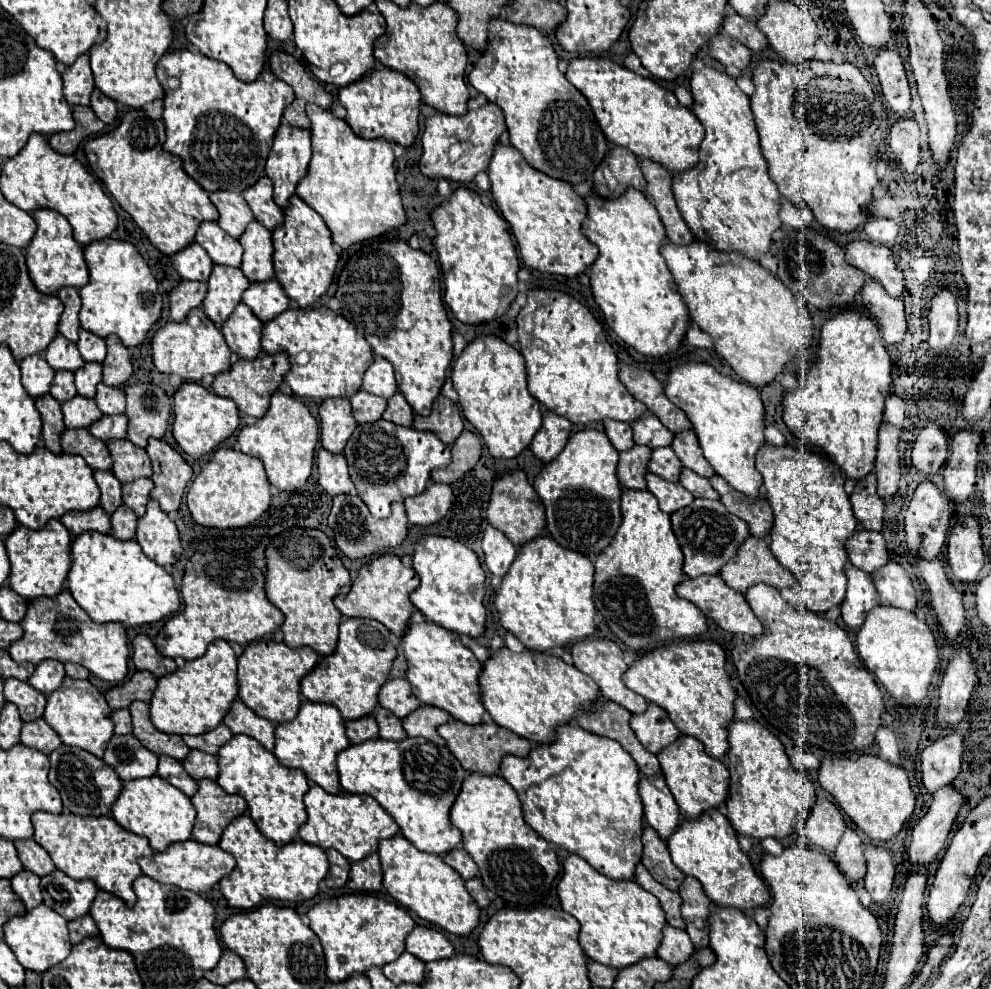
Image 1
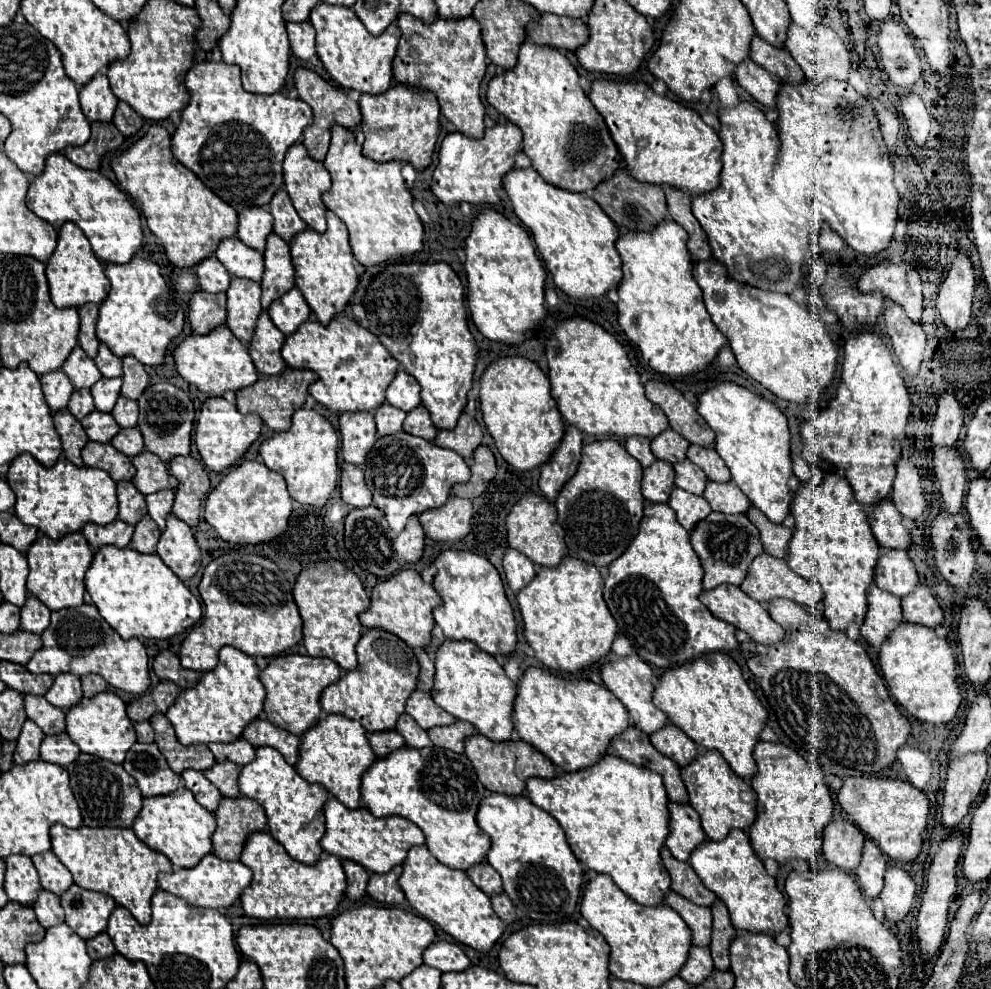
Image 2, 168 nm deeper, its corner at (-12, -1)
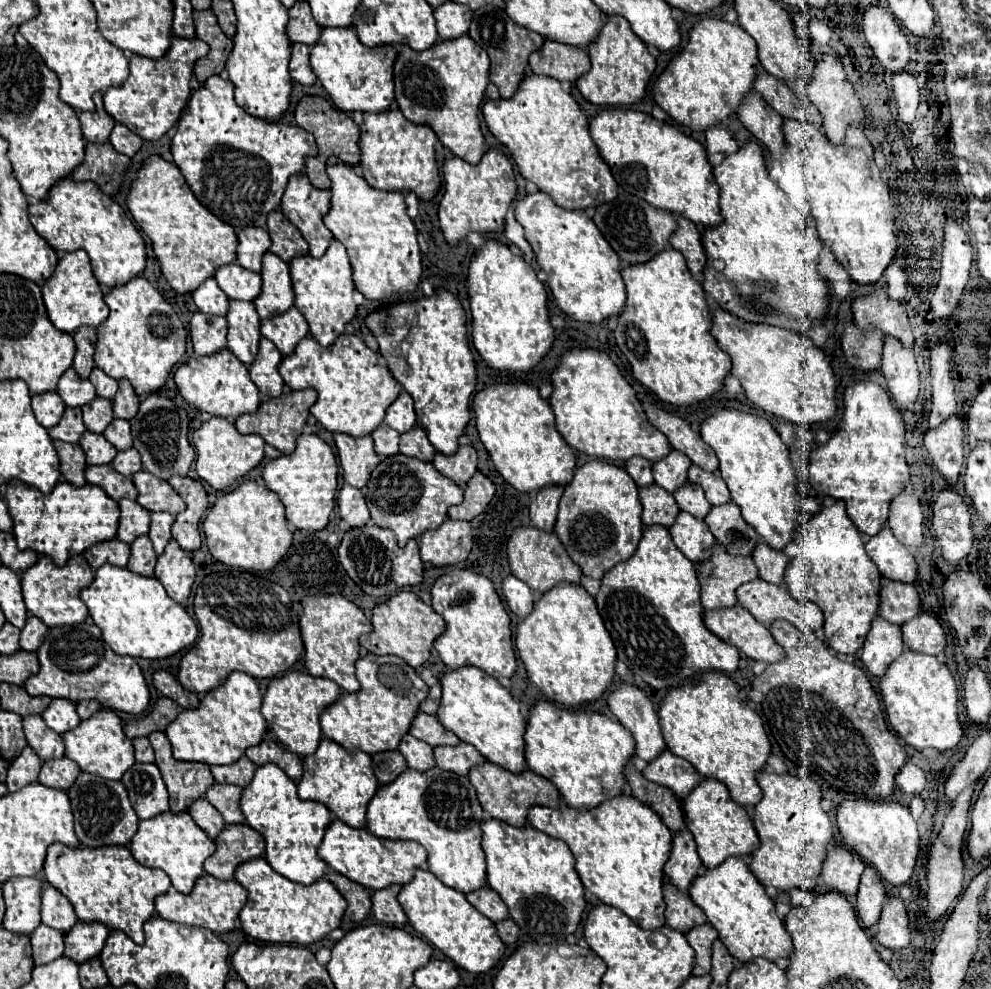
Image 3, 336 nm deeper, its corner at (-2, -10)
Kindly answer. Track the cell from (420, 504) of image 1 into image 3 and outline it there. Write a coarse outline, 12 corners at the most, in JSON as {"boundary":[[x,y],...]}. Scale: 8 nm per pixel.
{"boundary":[[446,519],[418,539],[436,567],[456,565],[472,547],[468,521]]}

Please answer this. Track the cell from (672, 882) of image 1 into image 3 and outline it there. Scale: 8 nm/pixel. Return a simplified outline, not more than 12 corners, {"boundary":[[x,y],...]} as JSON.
{"boundary":[[664,881],[666,925],[686,933],[706,923],[704,911]]}

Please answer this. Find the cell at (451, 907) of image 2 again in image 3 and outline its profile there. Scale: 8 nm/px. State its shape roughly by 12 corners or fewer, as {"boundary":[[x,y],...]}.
{"boundary":[[430,871],[398,901],[412,927],[470,973],[504,955],[494,923]]}

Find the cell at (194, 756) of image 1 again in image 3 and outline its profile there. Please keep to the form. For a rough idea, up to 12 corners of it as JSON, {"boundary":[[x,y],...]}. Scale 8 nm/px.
{"boundary":[[214,783],[204,797],[226,823],[240,823],[238,785]]}

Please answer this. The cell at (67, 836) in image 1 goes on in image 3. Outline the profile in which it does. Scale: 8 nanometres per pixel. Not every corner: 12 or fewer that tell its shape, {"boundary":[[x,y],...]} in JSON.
{"boundary":[[48,847],[44,877],[80,921],[144,943],[162,869],[128,847]]}

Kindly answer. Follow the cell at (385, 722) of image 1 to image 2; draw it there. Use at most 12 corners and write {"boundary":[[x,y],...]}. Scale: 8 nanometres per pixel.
{"boundary":[[408,714],[400,716],[396,732],[410,748],[432,746],[428,732]]}

